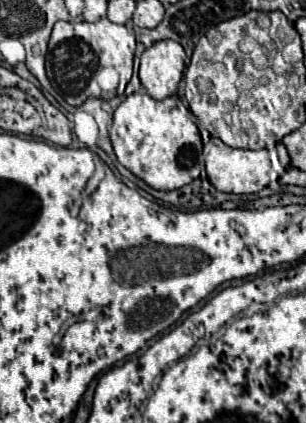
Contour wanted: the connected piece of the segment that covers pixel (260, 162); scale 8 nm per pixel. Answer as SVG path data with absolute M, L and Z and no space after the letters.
M211 139L205 149L205 171L211 185L223 193L257 193L272 181L278 180L290 164L289 154L282 142L275 149L233 149L221 139Z

